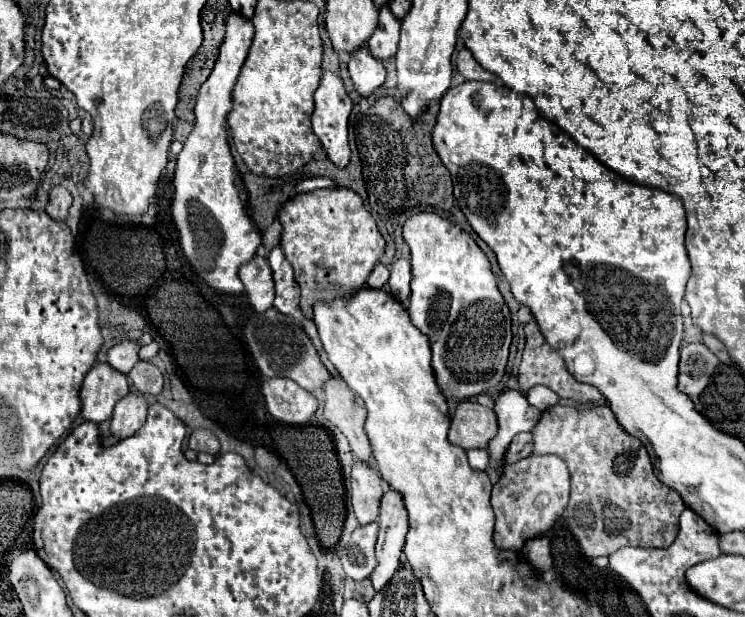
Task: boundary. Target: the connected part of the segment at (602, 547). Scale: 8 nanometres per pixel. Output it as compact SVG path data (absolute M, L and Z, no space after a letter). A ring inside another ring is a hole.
M555 404L543 412L539 424L531 430L533 434L533 454L555 454L563 458L571 472L571 498L567 504L567 524L577 540L581 552L587 558L609 556L621 546L641 546L641 548L667 548L679 530L679 516L685 510L681 496L667 488L653 474L653 464L647 450L635 436L623 432L611 408L593 406L593 408L571 408Z

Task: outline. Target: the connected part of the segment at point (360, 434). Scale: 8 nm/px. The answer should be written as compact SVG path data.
M333 376L333 380L325 384L323 392L325 392L325 418L331 420L337 428L341 428L359 462L375 466L375 456L371 456L371 444L363 428L367 418L365 408L355 402L353 392L339 376Z

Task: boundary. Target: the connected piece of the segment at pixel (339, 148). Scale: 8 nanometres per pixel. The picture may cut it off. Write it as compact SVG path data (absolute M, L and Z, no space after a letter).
M325 70L321 76L321 84L315 92L315 112L313 112L313 132L317 134L317 138L323 144L323 150L327 152L329 160L335 162L337 166L347 166L349 162L349 142L347 142L347 132L349 132L349 116L351 116L351 108L353 102L347 96L347 90L343 86L343 80L339 78L339 74Z

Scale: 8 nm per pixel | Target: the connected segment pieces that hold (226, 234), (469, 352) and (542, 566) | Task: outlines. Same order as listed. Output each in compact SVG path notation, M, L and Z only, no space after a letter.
M231 14L227 18L227 34L219 48L217 64L201 86L195 106L195 126L177 156L175 170L175 198L171 204L171 218L183 256L193 272L215 292L241 296L245 292L239 280L239 268L257 254L263 246L263 236L253 220L253 212L241 198L237 184L239 174L227 142L227 116L233 104L233 84L239 78L241 66L253 40L253 24L243 16Z
M419 212L403 226L403 238L411 248L411 322L429 338L433 358L431 366L443 396L451 400L465 400L489 392L507 380L507 358L511 346L511 316L503 296L497 290L491 264L473 238L459 226L433 212Z
M533 538L527 542L527 546L523 548L525 558L529 560L529 564L533 564L533 568L537 568L539 572L547 572L553 566L551 560L551 550L549 550L549 538Z

